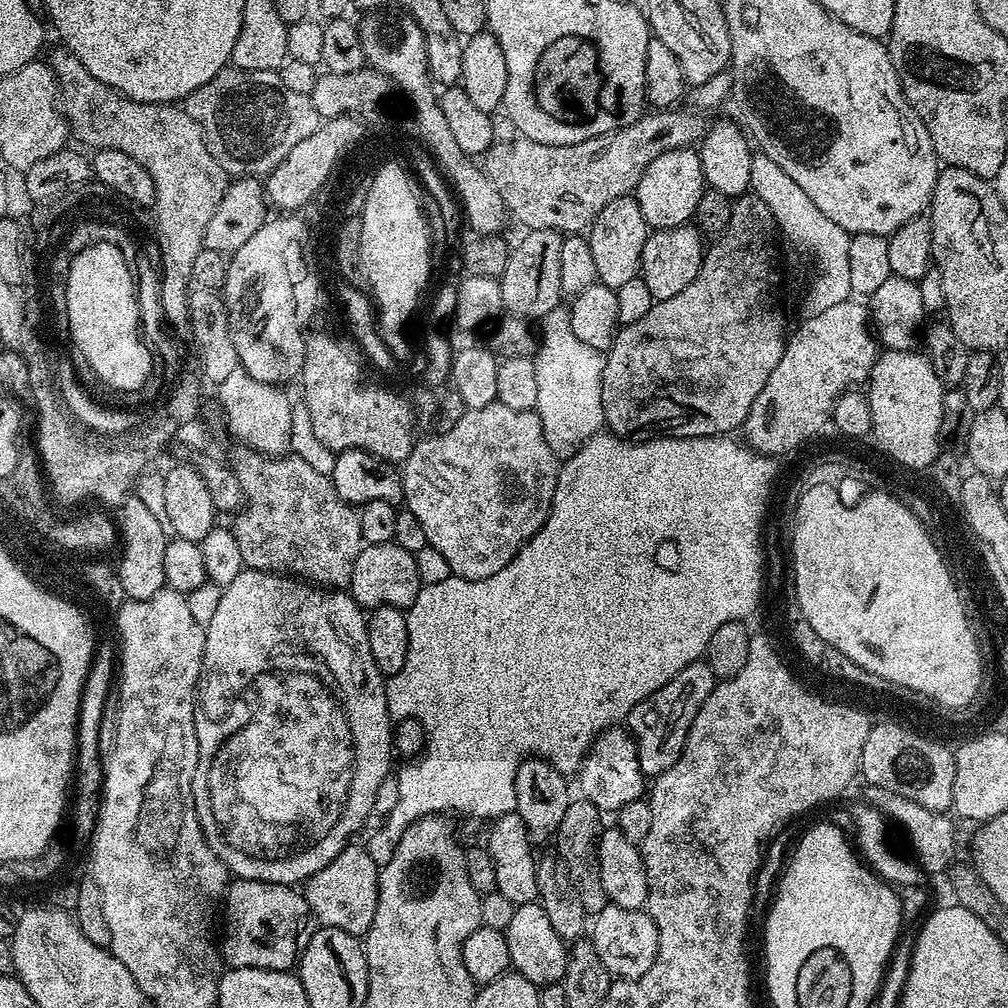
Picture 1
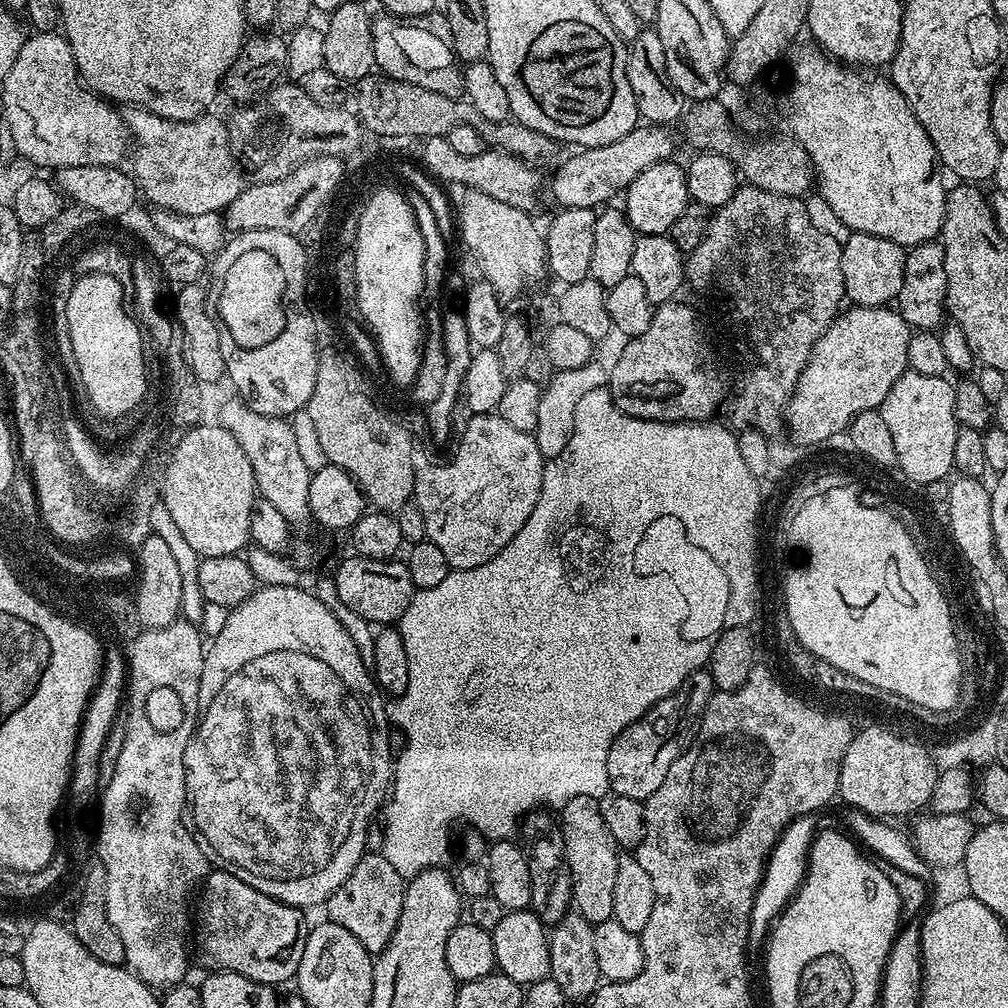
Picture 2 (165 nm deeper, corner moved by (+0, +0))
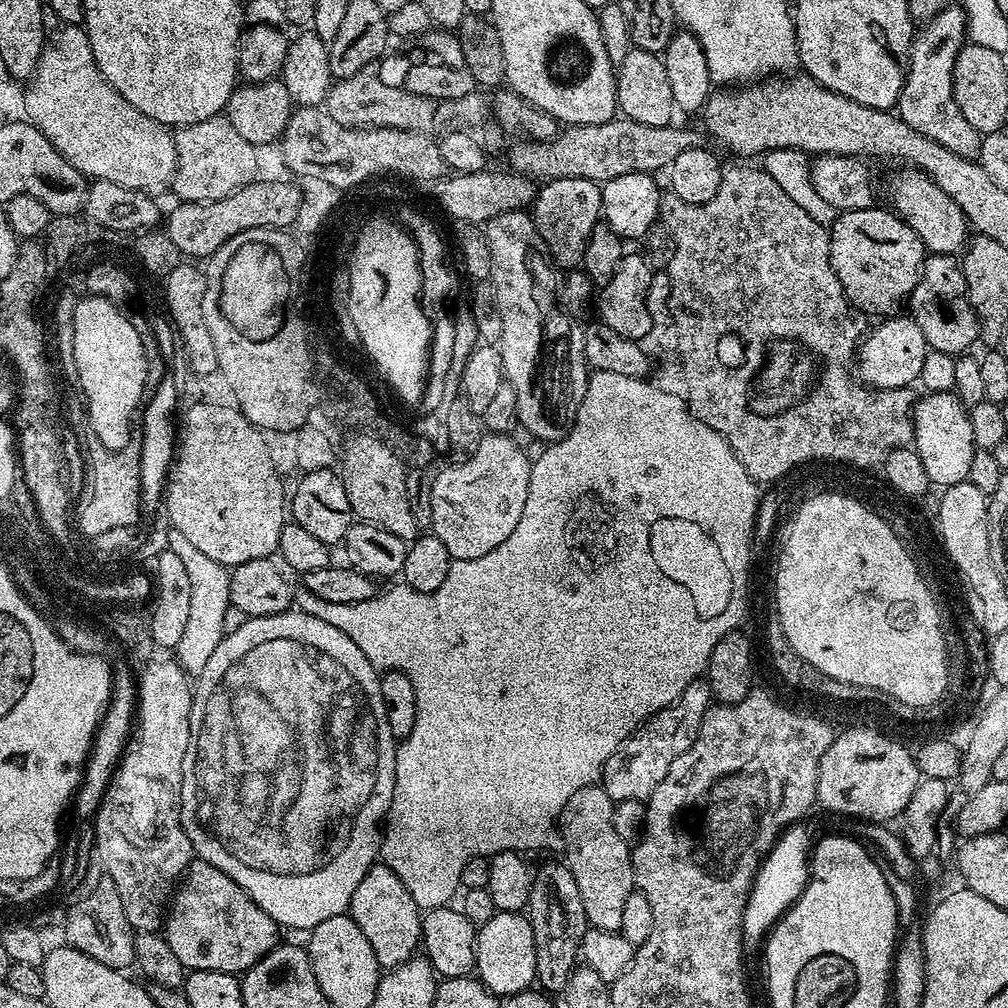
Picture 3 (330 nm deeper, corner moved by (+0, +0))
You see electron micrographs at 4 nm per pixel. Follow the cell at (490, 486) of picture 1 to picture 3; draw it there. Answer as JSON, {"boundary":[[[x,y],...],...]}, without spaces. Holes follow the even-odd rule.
{"boundary":[[[488,432],[468,460],[447,467],[432,477],[431,535],[446,546],[453,560],[482,558],[482,554],[490,554],[494,546],[506,542],[514,526],[518,526],[530,490],[532,461],[511,435]]]}

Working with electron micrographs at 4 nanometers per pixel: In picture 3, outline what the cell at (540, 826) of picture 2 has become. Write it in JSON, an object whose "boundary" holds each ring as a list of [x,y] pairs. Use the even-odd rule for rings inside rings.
{"boundary":[[[544,864],[535,869],[526,915],[534,930],[535,983],[545,993],[563,993],[567,980],[578,967],[580,943],[590,927],[582,906],[582,894],[578,894],[578,882],[574,882],[574,874],[570,874],[567,864]]]}

